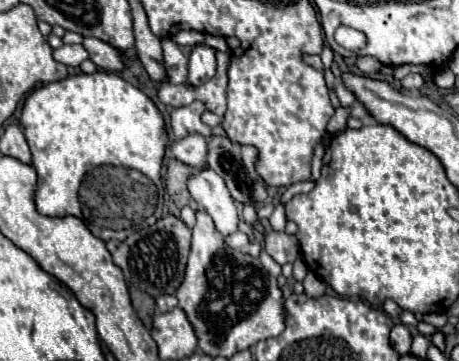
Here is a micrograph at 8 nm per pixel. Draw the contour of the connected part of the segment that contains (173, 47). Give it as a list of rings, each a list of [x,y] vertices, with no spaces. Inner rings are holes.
[[[170,37],[162,39],[162,51],[164,51],[164,83],[184,83],[184,75],[188,73],[188,57],[194,51],[194,45],[178,45]]]

